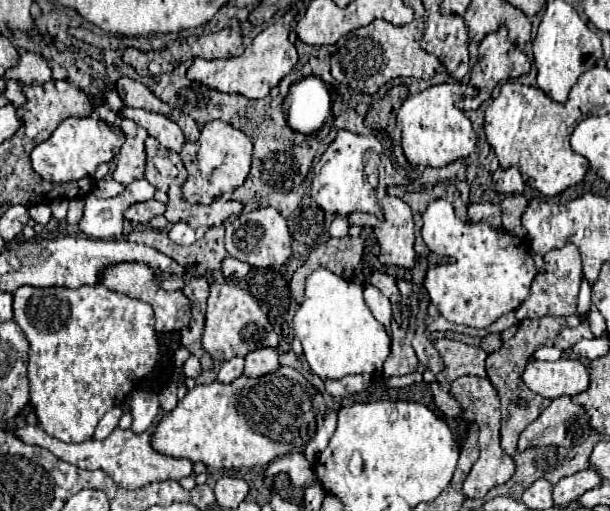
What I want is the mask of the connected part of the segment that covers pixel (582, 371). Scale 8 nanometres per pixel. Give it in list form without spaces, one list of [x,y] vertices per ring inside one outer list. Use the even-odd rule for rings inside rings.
[[[560,358],[556,362],[530,360],[524,376],[524,384],[544,398],[576,396],[590,386],[588,368],[580,360]]]

